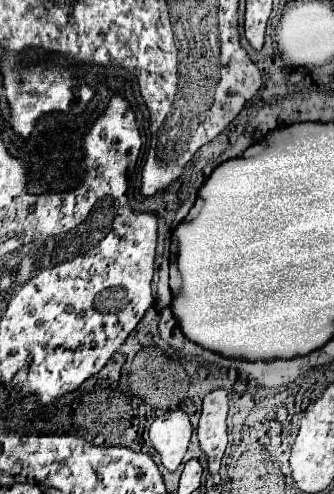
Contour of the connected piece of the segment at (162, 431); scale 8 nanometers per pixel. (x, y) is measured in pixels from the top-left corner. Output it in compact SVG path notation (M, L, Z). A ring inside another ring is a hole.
M171 412L155 418L149 428L149 438L153 448L161 454L163 466L171 472L177 470L191 438L189 416L185 412Z

